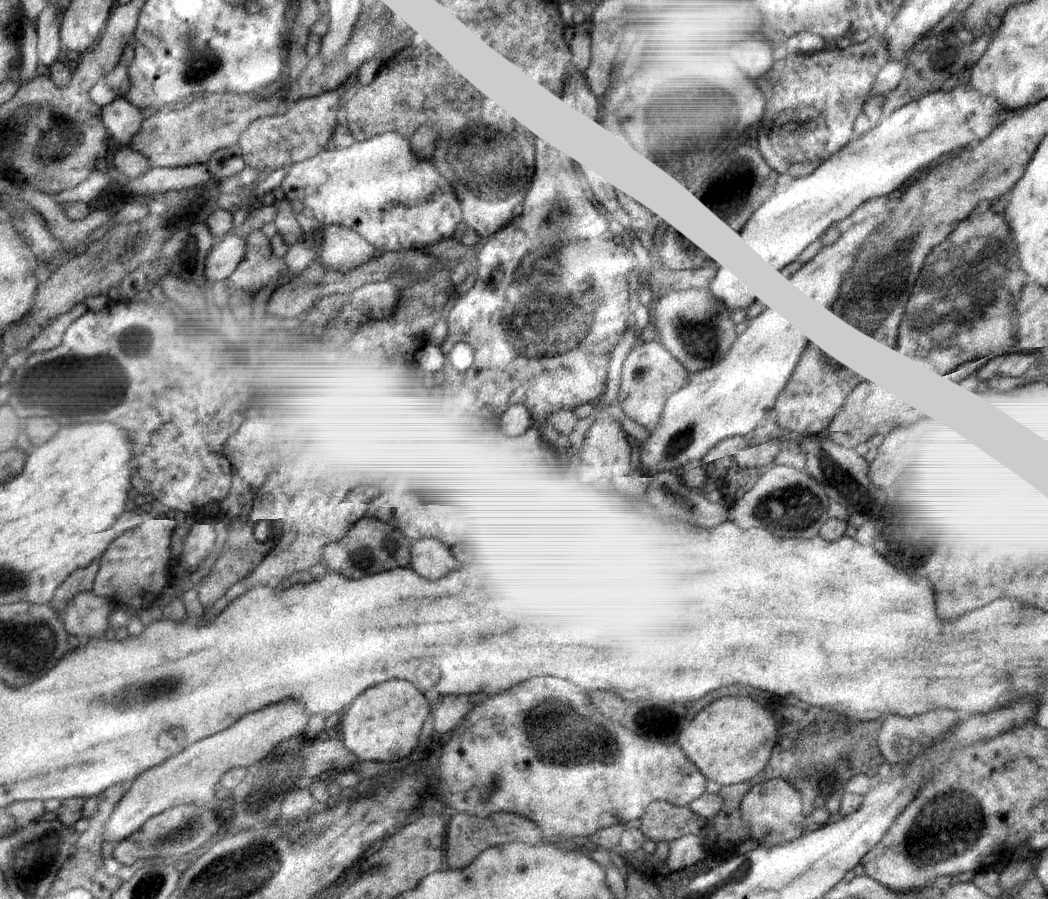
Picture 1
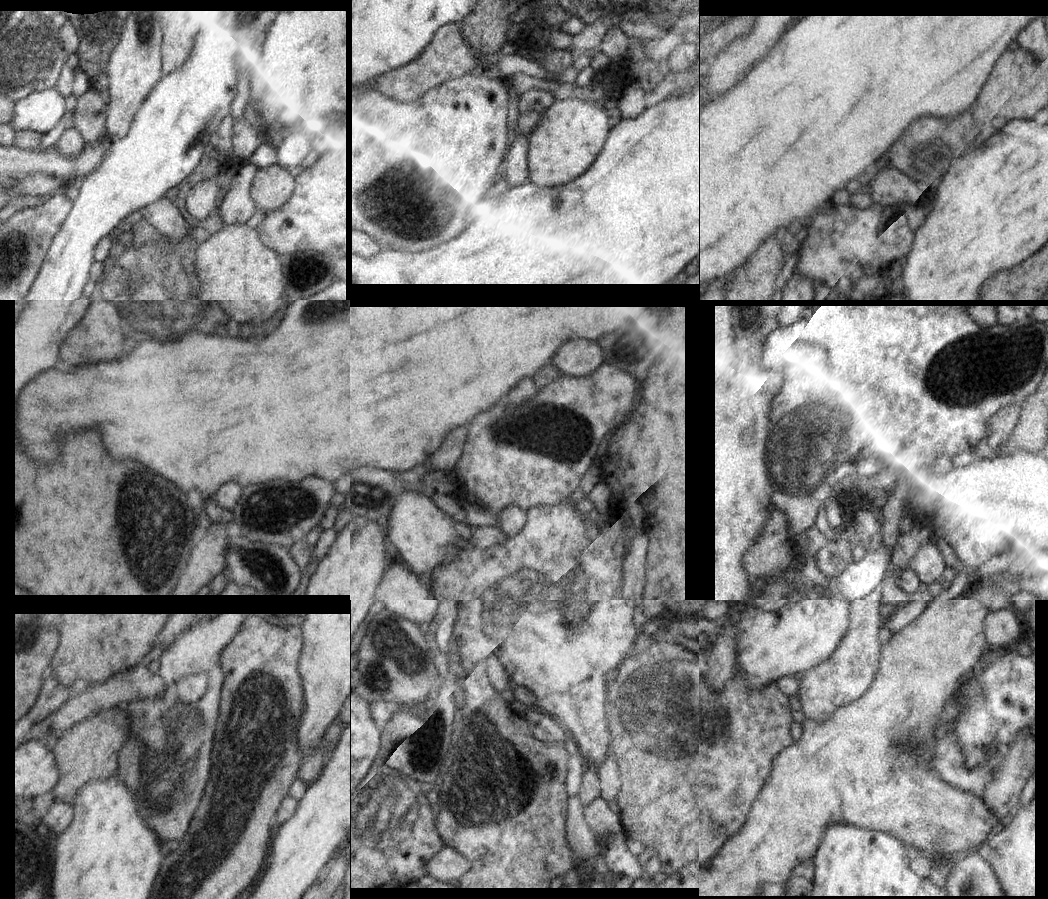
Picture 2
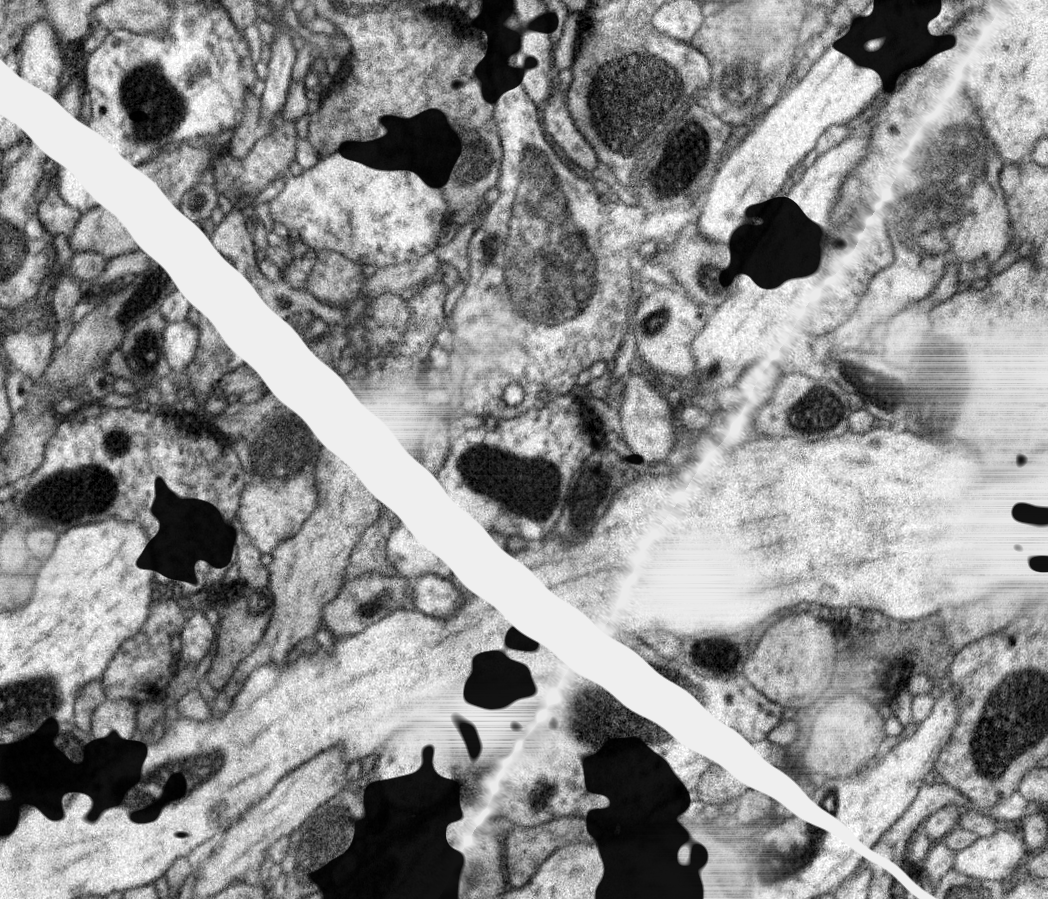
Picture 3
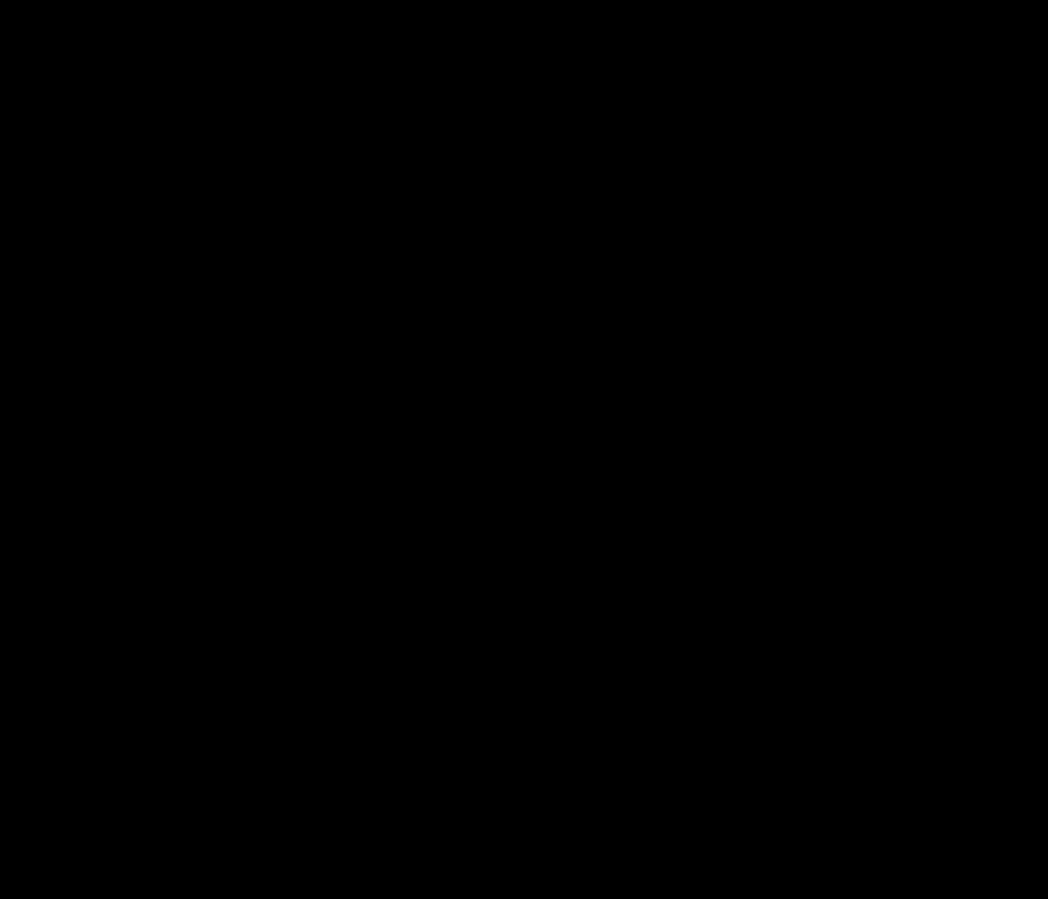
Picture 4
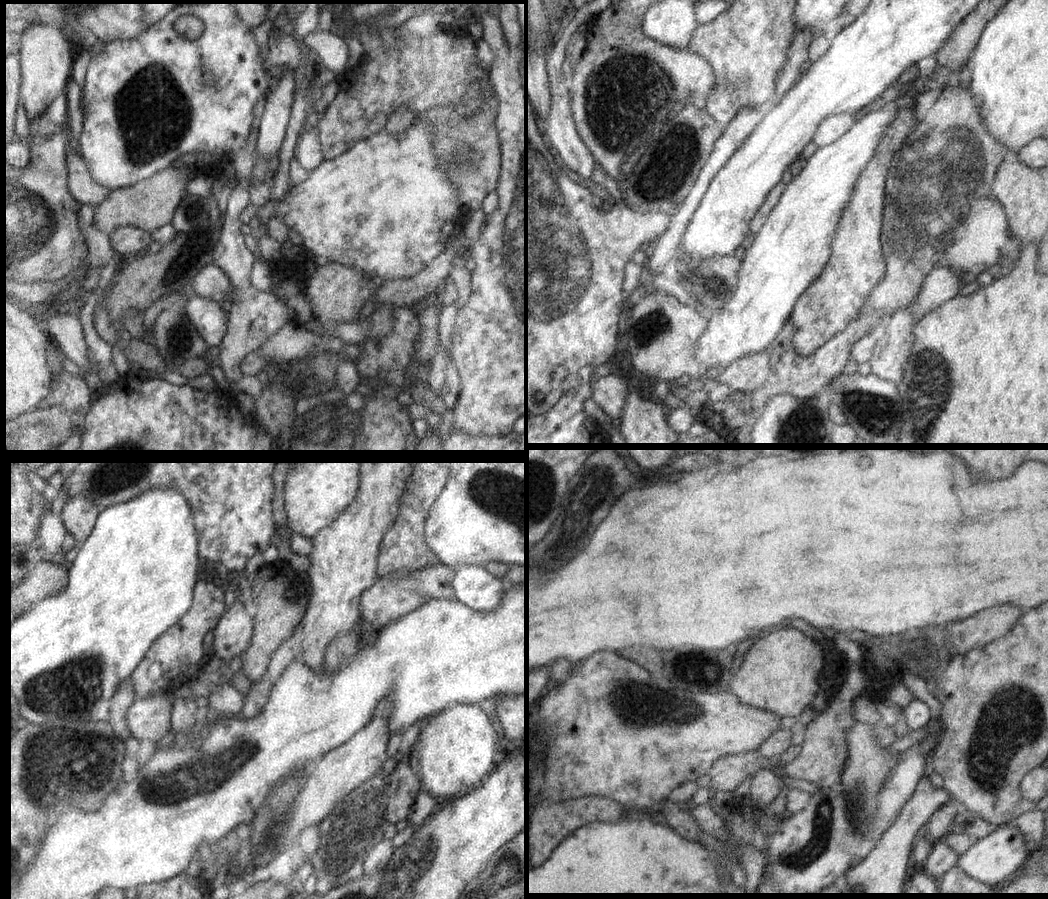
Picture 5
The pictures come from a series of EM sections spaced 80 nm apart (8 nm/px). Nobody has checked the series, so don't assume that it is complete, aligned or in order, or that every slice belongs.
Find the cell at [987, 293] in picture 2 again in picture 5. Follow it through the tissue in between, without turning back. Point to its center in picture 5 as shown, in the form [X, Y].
[48, 581]

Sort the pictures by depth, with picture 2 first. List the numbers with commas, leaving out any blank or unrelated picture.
2, 1, 3, 5

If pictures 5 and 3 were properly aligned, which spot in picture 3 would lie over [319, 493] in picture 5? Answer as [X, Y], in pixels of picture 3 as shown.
[285, 509]

